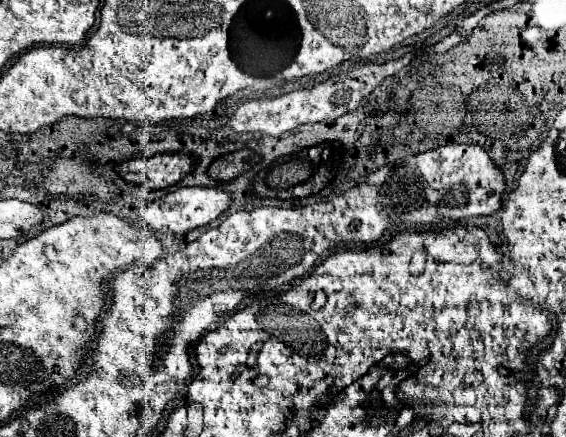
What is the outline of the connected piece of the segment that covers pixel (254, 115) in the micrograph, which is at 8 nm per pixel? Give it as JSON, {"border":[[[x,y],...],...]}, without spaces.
{"border":[[[368,66],[368,72],[362,72],[362,78],[350,76],[350,74],[340,74],[334,76],[332,80],[320,82],[314,88],[304,88],[304,90],[294,90],[276,98],[266,98],[266,100],[248,100],[238,106],[238,110],[230,116],[228,126],[234,132],[262,132],[270,136],[280,136],[288,130],[294,130],[300,124],[306,122],[332,122],[338,116],[352,112],[358,108],[360,100],[386,76],[384,66]]]}

